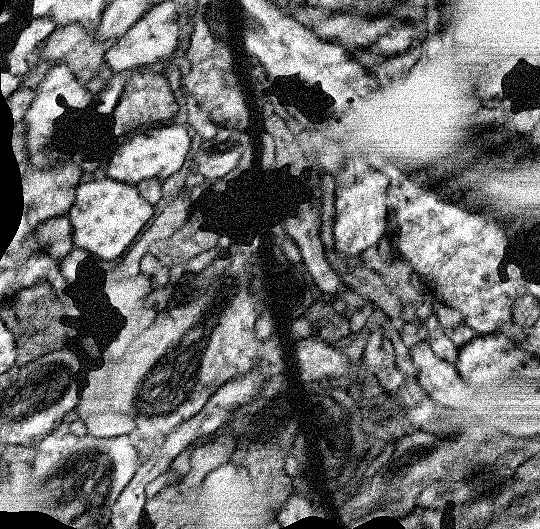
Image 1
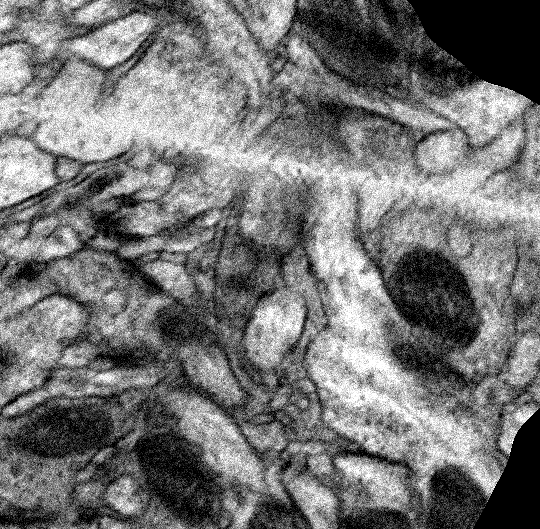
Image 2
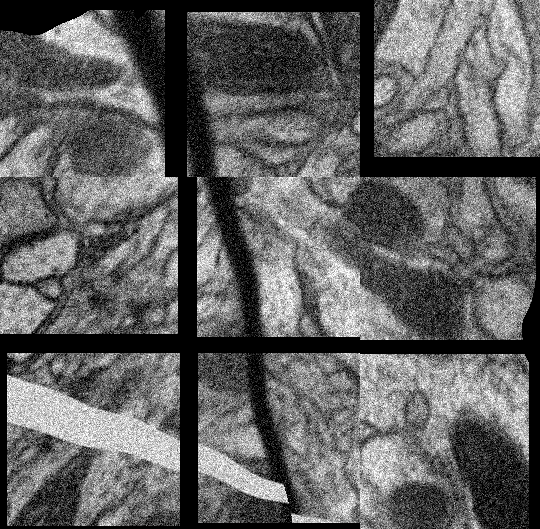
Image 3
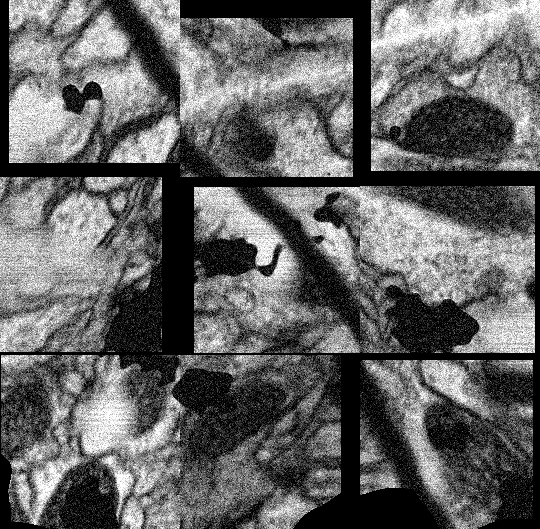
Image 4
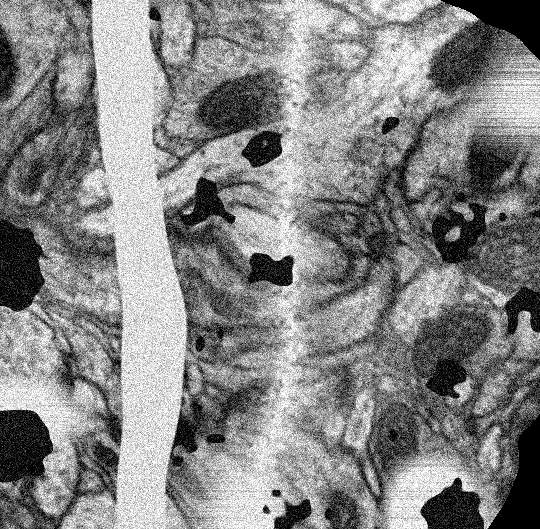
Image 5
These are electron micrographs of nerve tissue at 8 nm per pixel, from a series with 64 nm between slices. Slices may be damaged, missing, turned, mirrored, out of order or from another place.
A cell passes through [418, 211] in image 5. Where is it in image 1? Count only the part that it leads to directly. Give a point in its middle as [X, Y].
[440, 342]

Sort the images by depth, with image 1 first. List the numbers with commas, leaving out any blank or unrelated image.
1, 3, 4, 2, 5

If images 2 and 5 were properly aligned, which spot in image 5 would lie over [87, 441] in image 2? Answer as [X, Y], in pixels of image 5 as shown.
[409, 421]

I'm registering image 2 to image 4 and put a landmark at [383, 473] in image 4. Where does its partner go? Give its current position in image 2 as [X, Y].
[131, 527]

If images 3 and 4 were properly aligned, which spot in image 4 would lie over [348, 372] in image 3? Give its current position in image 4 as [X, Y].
[394, 275]

